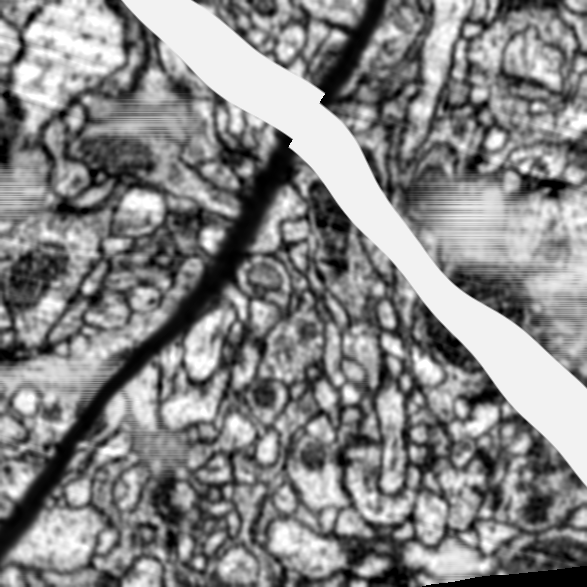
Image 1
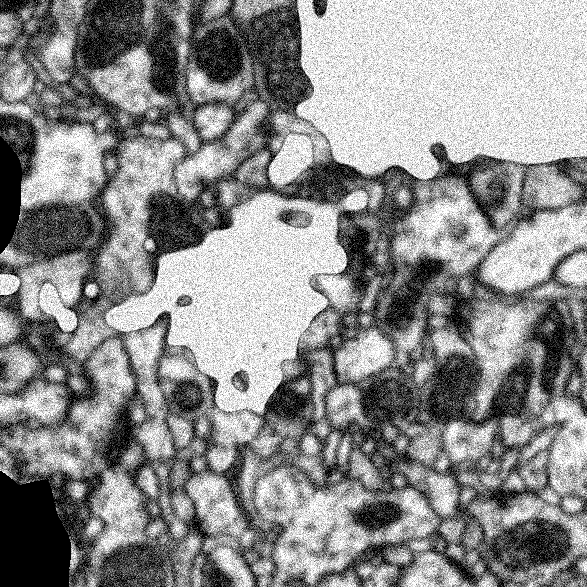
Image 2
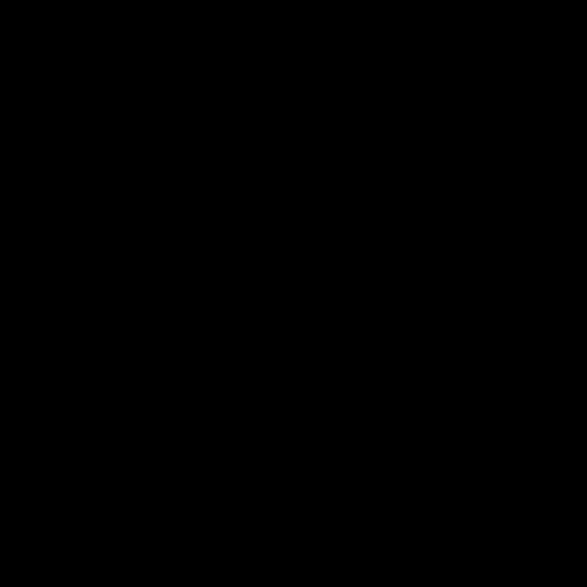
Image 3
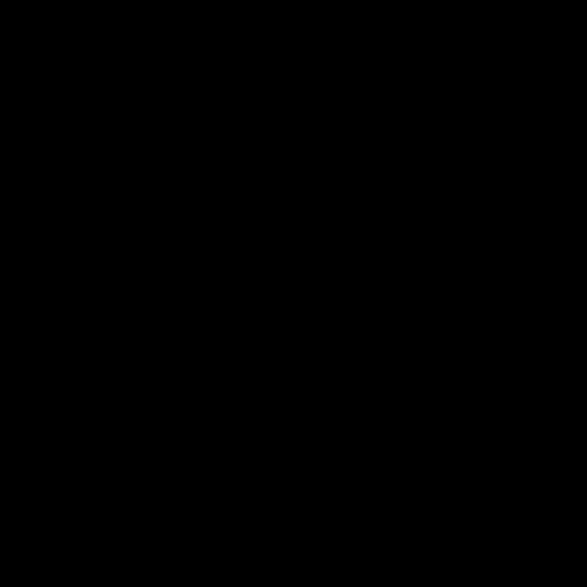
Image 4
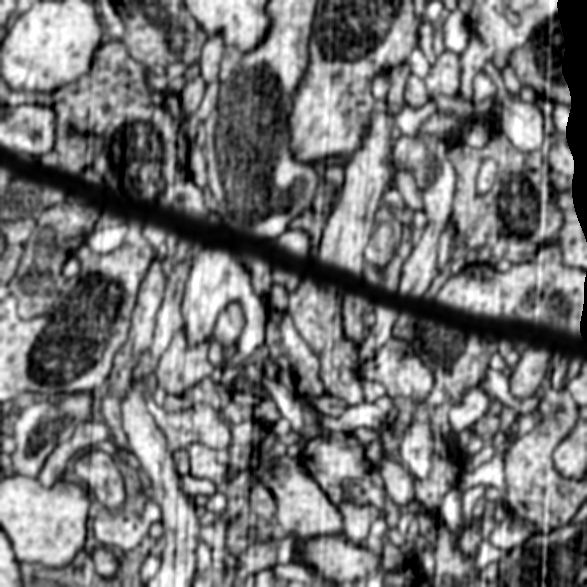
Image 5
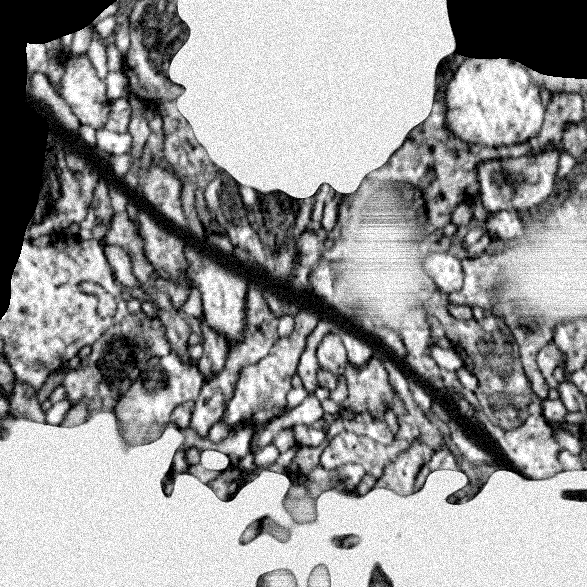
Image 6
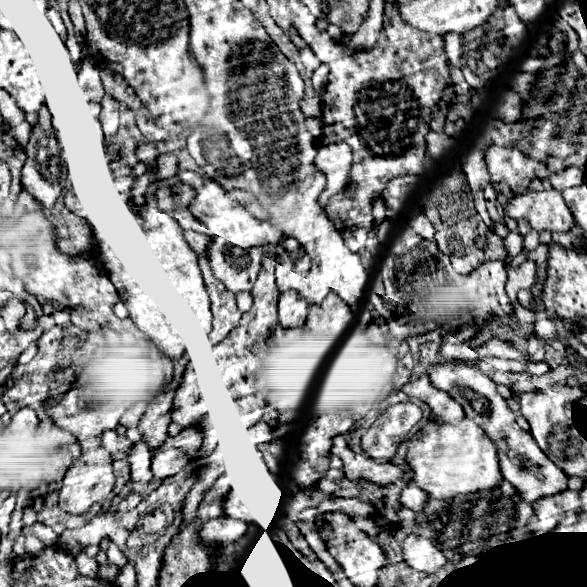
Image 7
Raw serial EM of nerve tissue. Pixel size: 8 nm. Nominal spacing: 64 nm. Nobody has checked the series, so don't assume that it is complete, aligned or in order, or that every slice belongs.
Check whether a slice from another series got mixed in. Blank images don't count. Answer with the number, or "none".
2

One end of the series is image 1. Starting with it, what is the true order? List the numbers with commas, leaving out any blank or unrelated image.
1, 5, 6, 7

